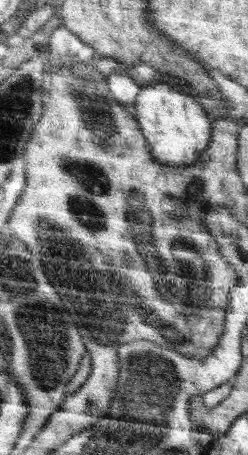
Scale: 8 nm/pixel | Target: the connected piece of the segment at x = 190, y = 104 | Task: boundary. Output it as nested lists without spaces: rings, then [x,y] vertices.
[[[155,82],[140,88],[133,106],[134,115],[140,121],[140,130],[149,142],[151,153],[157,161],[170,167],[187,167],[197,162],[201,152],[212,144],[211,122],[197,100],[185,90],[179,90],[169,83]]]

